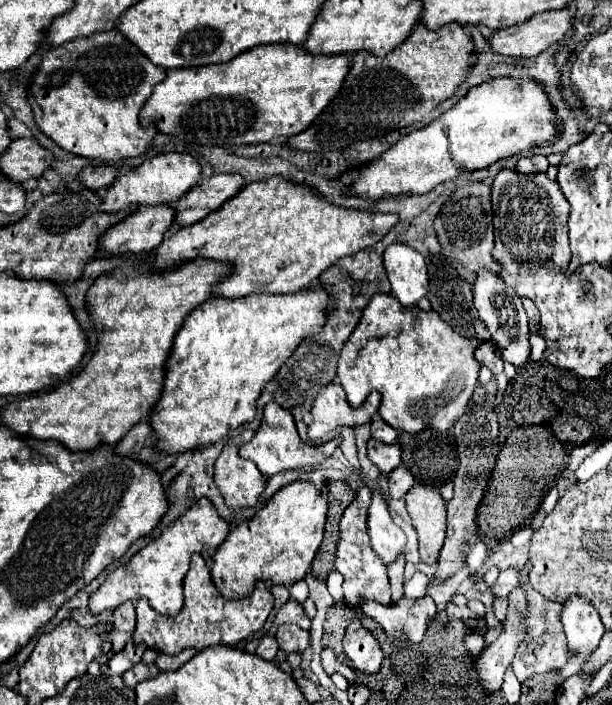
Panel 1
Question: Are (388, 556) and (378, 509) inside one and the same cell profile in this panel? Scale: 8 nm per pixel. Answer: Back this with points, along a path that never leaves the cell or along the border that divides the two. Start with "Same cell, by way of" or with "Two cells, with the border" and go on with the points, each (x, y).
Same cell, by way of (378, 534)

